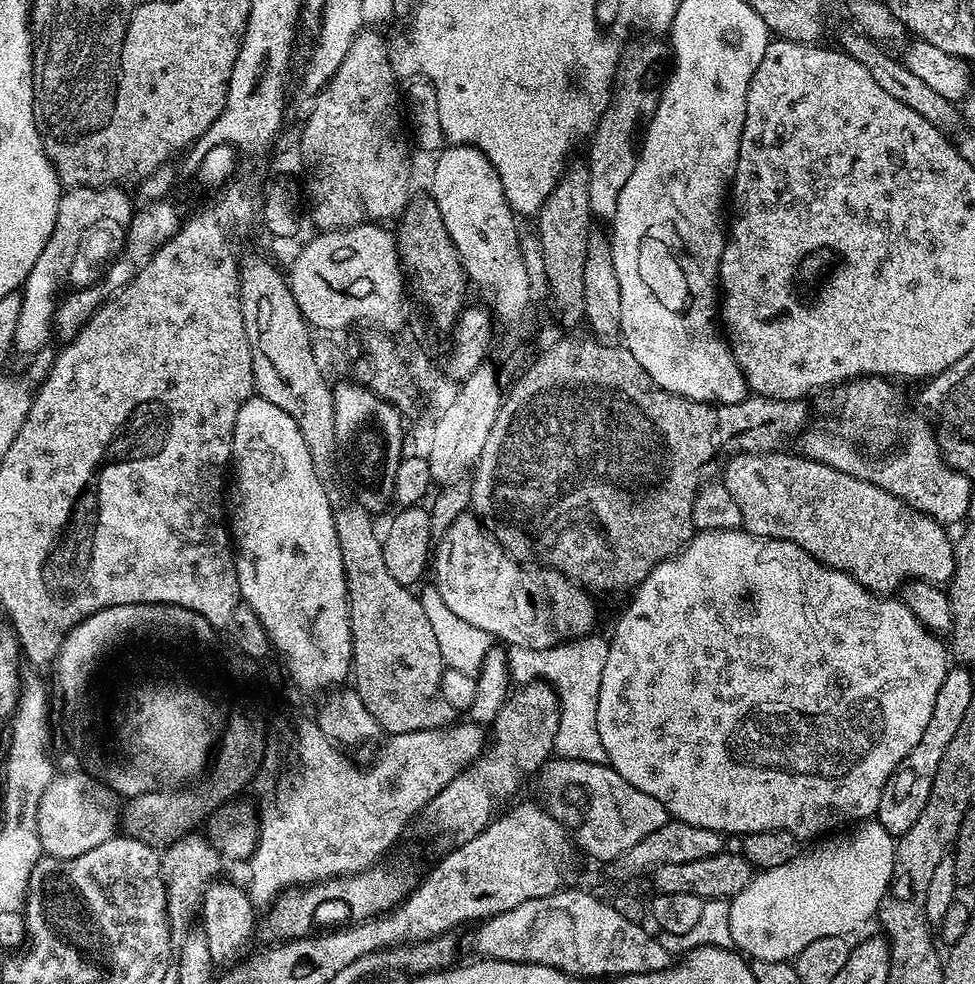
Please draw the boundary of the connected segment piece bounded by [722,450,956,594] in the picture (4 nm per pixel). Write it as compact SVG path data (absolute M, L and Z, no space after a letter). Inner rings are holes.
M773 450L770 452L737 452L727 457L728 465L724 468L722 483L730 494L735 511L738 513L743 531L752 533L753 536L769 536L775 540L789 540L802 550L806 550L815 560L820 560L826 566L830 566L839 572L850 574L850 578L858 581L863 588L868 588L877 594L892 594L904 587L907 580L925 580L927 584L944 586L949 583L954 574L956 565L956 550L953 537L948 537L949 529L940 524L934 518L922 514L911 508L906 502L902 502L894 494L866 482L862 478L854 478L850 474L842 474L842 470L834 470L832 466L826 466L817 460L810 460L803 454L791 456L785 450Z

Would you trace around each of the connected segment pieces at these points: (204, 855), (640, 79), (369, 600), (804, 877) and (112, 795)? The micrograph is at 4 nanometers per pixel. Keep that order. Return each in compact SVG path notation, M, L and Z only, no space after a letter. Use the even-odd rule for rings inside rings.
M199 831L189 832L163 849L160 857L160 869L166 886L166 906L168 924L173 933L184 934L193 927L204 901L206 890L217 879L222 857L207 835L200 836Z
M644 40L641 44L632 44L620 54L620 65L616 68L616 82L612 90L612 100L601 114L600 121L587 141L588 189L590 190L590 210L597 221L611 222L618 210L618 194L626 186L626 178L636 165L637 149L632 149L632 135L642 124L640 107L644 100L644 75L648 67L660 56L660 44L656 40ZM640 124L640 125L639 125Z
M329 491L334 530L342 550L348 587L348 621L352 627L354 689L385 733L446 728L458 712L446 702L440 689L444 660L426 618L419 595L398 582L383 562L381 533L372 525L373 515L351 495Z
M872 818L843 832L815 841L810 846L812 848L799 851L794 859L782 866L759 871L738 895L731 897L730 934L737 951L752 960L791 961L819 938L847 937L850 932L877 915L880 902L892 880L895 837Z
M79 771L53 778L38 802L38 838L45 856L73 860L86 850L94 850L94 846L102 846L120 828L121 797L95 775Z

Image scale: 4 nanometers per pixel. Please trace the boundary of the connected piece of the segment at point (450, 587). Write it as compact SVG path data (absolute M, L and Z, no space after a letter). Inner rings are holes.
M465 514L460 517L446 530L443 537L438 540L434 548L434 566L436 562L436 579L434 585L438 593L441 595L442 601L463 621L468 622L472 626L484 630L487 634L495 638L497 641L505 640L505 645L526 646L532 647L534 650L542 650L543 648L550 648L556 644L561 644L567 640L574 640L577 637L585 637L593 631L595 626L595 606L593 604L593 597L589 595L585 589L577 586L575 583L569 581L568 577L563 572L558 571L557 568L551 566L535 566L536 568L523 568L520 564L515 564L510 557L504 556L504 552L491 540L490 537L484 533L484 528L480 524L481 521L475 515Z

